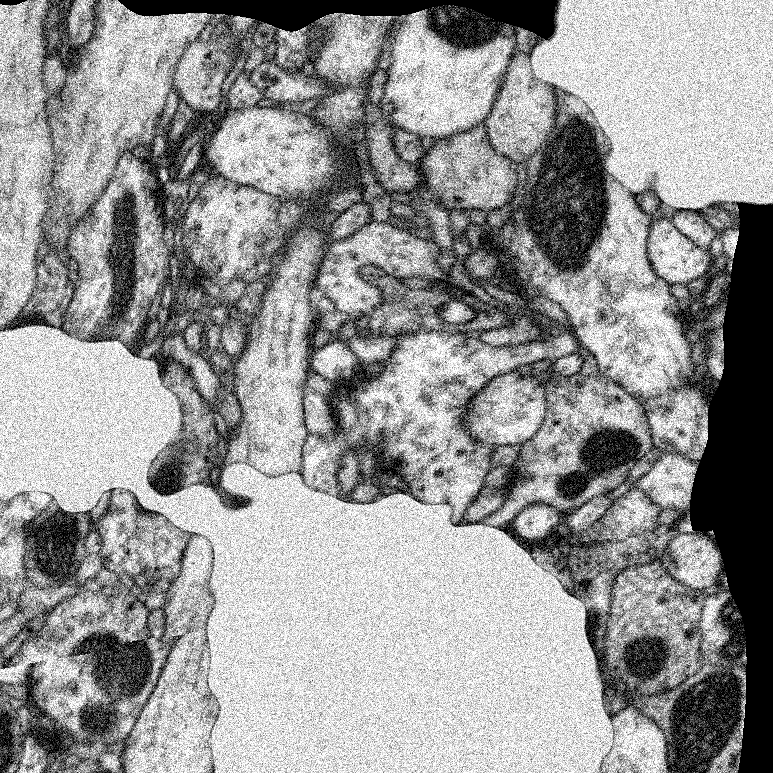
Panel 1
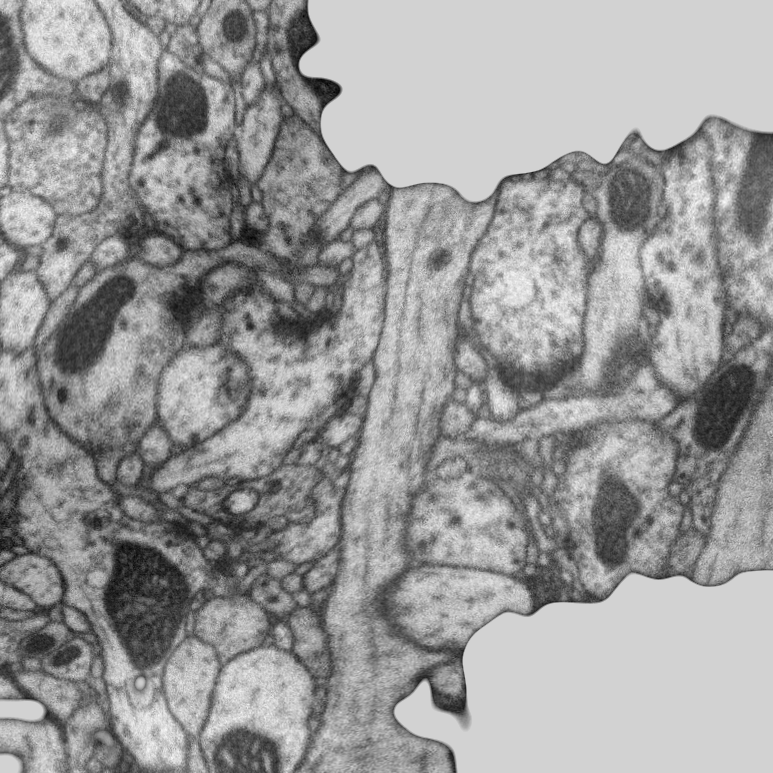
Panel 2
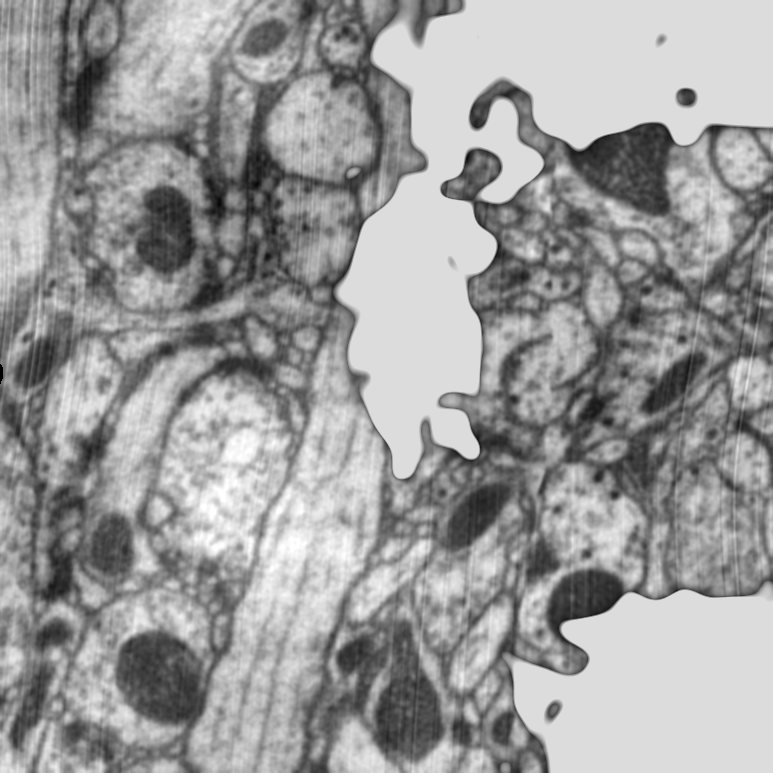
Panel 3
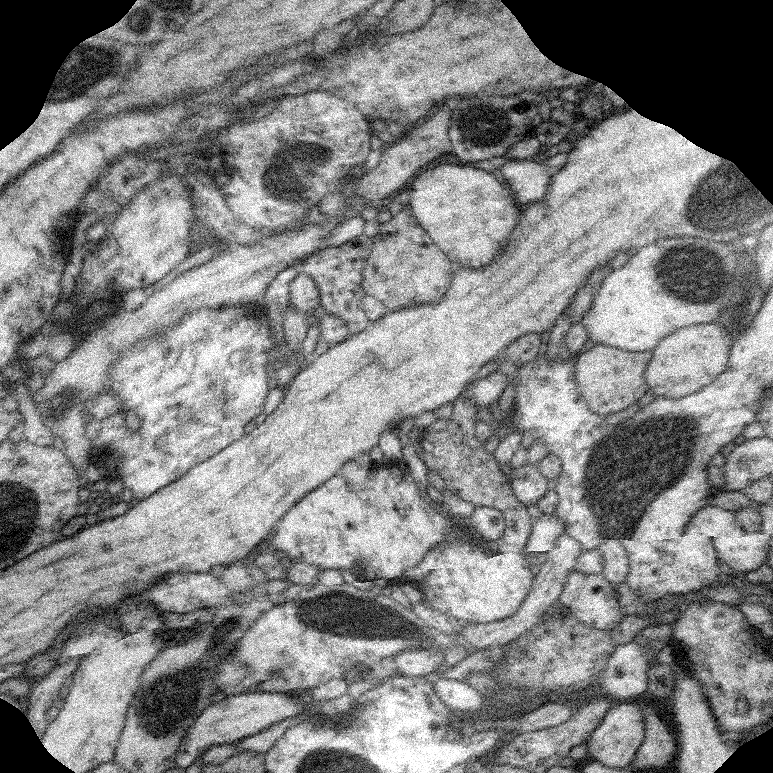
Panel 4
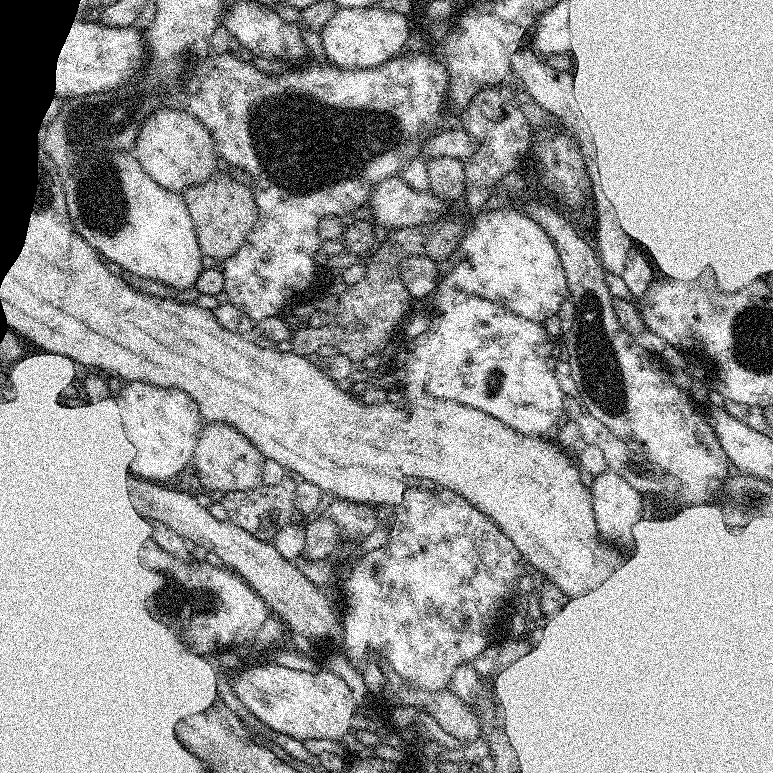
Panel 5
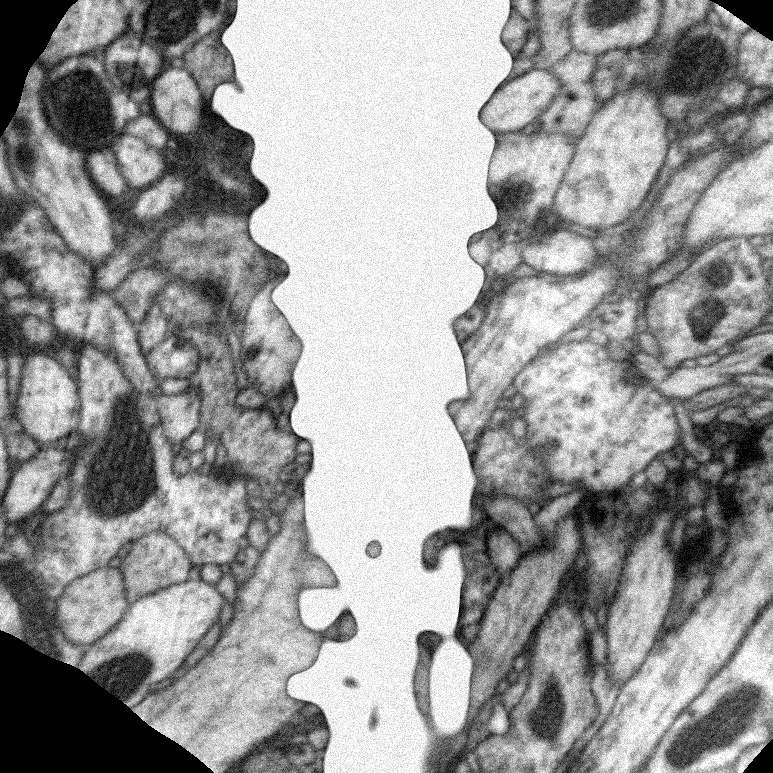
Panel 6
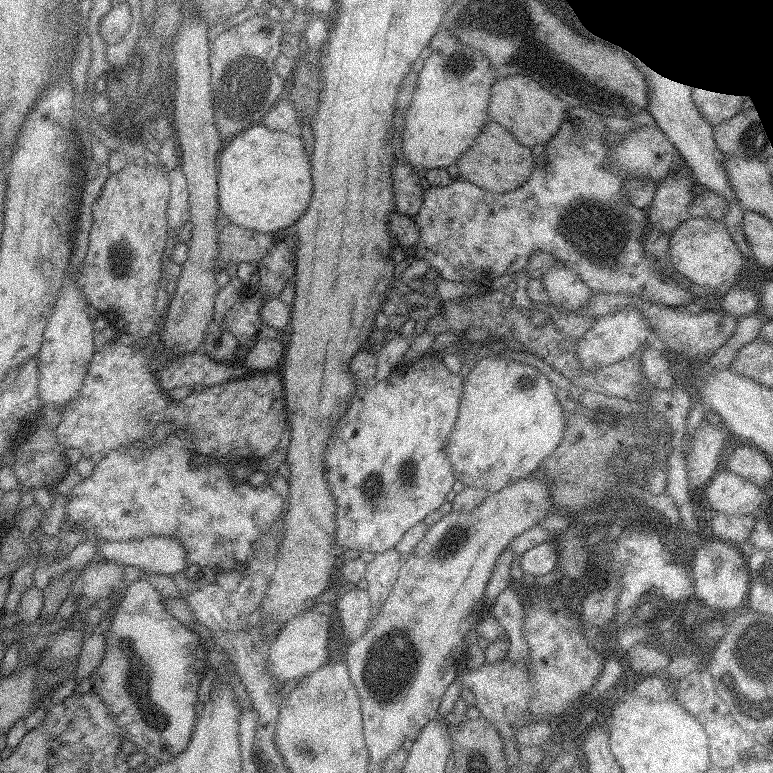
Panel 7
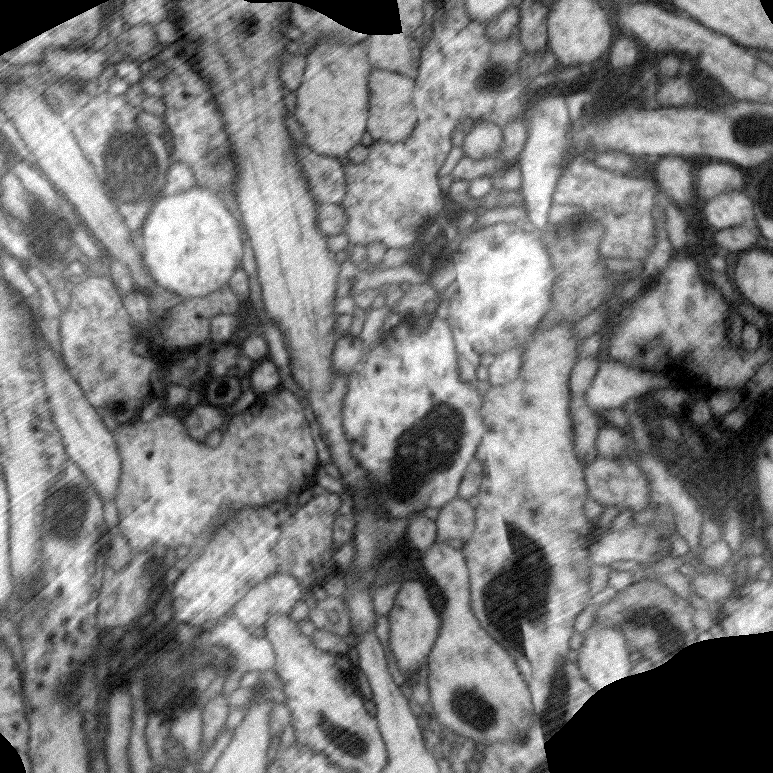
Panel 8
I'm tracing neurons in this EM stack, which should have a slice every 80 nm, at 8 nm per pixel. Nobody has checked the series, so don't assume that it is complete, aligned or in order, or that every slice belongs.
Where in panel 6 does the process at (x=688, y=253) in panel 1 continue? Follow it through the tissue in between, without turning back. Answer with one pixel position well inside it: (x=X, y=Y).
(x=49, y=403)

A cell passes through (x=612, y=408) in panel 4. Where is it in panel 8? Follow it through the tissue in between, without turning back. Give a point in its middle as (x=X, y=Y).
(x=397, y=105)

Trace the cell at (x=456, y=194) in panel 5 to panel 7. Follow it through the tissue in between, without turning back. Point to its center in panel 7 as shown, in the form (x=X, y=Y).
(x=613, y=338)

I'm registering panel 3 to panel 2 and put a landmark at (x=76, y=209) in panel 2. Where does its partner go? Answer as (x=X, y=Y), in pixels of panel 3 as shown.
(x=696, y=473)

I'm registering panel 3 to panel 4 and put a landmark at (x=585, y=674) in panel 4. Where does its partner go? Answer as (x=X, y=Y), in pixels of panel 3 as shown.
(x=687, y=360)

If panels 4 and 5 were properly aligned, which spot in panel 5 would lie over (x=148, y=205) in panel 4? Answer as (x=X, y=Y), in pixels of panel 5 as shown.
(x=288, y=715)

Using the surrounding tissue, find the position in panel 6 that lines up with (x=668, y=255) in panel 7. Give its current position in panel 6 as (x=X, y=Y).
(x=84, y=419)

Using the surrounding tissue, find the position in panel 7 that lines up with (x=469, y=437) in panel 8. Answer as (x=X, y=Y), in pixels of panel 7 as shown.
(x=423, y=506)

